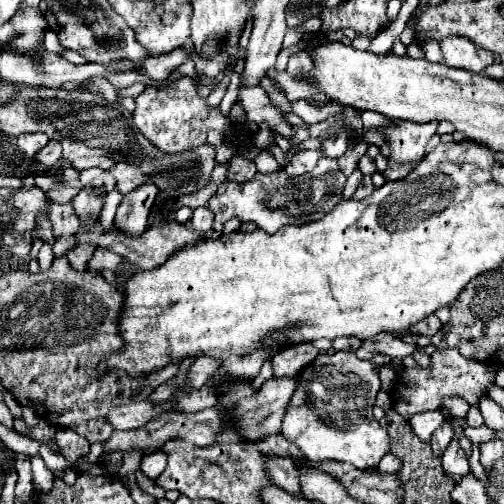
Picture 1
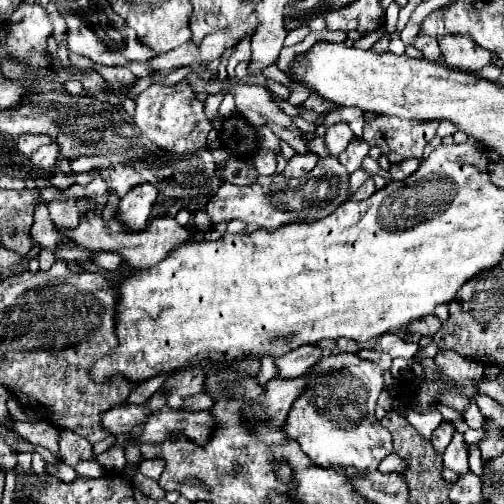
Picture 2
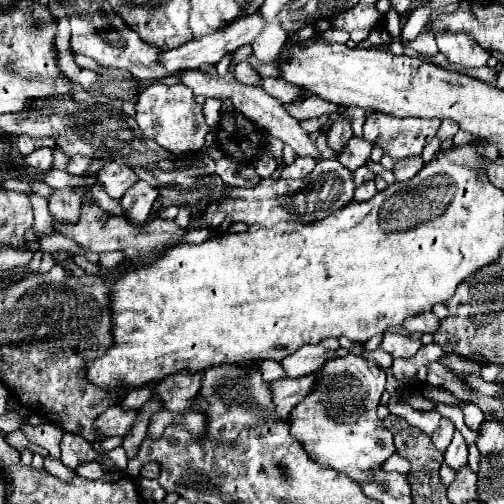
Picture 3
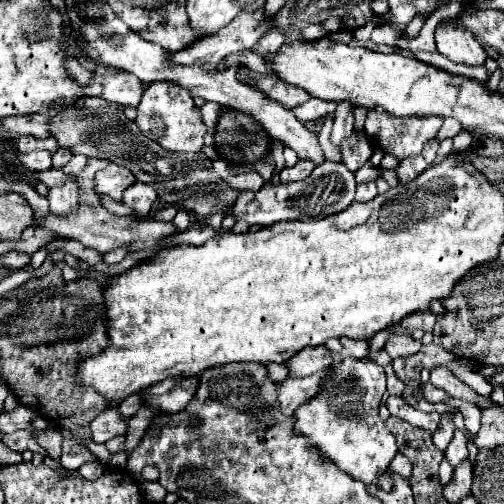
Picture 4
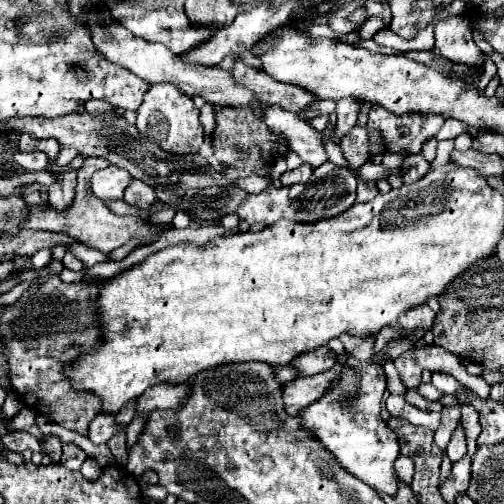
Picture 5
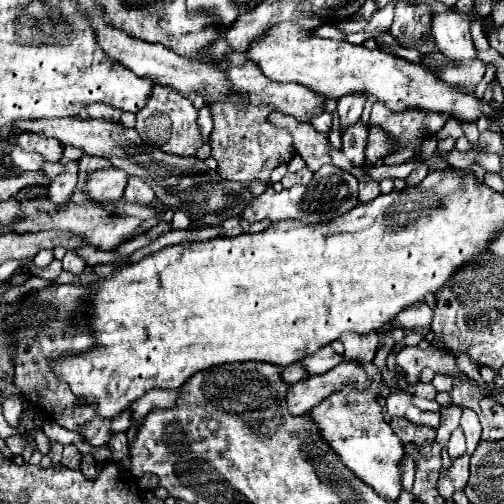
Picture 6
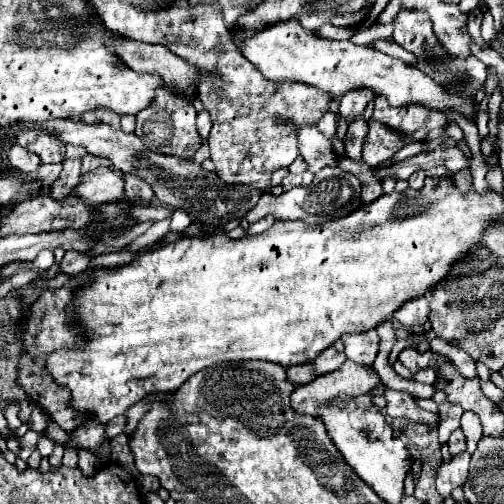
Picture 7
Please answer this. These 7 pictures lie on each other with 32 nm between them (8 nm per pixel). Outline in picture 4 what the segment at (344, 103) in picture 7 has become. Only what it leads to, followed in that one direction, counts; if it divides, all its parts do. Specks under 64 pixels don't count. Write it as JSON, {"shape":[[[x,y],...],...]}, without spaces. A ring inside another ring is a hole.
{"shape":[[[338,104],[336,108],[336,118],[334,118],[334,128],[332,128],[332,142],[340,146],[344,138],[348,138],[354,130],[354,104]]]}

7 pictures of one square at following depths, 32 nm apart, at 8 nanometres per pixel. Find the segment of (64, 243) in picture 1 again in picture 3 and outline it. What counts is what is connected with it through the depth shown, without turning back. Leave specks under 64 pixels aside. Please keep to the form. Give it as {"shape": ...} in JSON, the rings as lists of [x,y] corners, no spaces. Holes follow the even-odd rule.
{"shape":[[[66,186],[64,190],[52,190],[50,194],[50,214],[56,220],[78,220],[80,214],[80,196],[74,186]]]}

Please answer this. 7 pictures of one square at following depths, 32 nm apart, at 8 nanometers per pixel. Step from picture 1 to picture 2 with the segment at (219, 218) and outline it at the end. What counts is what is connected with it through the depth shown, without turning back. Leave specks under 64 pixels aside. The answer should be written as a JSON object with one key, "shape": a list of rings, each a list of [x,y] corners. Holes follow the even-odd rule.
{"shape":[[[334,156],[320,158],[318,166],[312,170],[310,184],[304,184],[302,178],[286,180],[282,174],[260,176],[258,182],[252,186],[222,184],[218,194],[210,198],[210,202],[206,204],[206,212],[212,224],[242,220],[246,224],[256,224],[266,230],[276,230],[280,224],[290,224],[290,222],[312,222],[332,214],[342,202],[350,198],[348,178],[350,174],[344,166],[340,166],[338,158]]]}

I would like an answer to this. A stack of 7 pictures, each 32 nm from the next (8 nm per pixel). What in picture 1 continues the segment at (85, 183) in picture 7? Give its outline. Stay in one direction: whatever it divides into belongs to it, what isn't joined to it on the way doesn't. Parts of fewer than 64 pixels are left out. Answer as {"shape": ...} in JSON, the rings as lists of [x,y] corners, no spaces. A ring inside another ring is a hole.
{"shape":[[[118,162],[114,168],[110,168],[110,172],[116,180],[116,190],[120,194],[128,194],[136,186],[140,186],[144,182],[150,182],[150,178],[144,176],[142,170],[136,164],[130,164],[130,162]]]}

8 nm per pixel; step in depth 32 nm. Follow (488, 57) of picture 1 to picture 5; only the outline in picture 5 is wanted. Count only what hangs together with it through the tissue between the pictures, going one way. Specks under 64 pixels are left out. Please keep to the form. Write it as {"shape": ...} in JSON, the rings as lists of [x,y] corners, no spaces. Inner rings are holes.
{"shape":[[[438,16],[434,24],[436,50],[450,62],[460,64],[482,64],[482,52],[472,40],[472,30],[464,16]]]}

